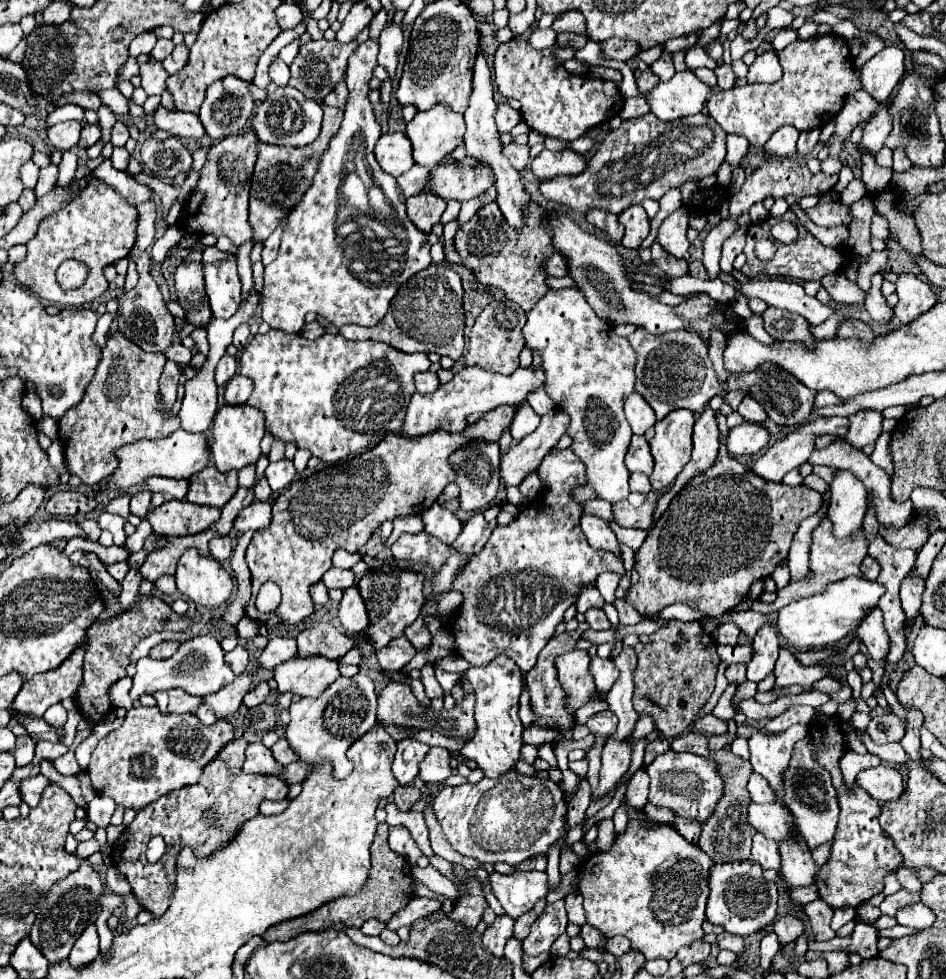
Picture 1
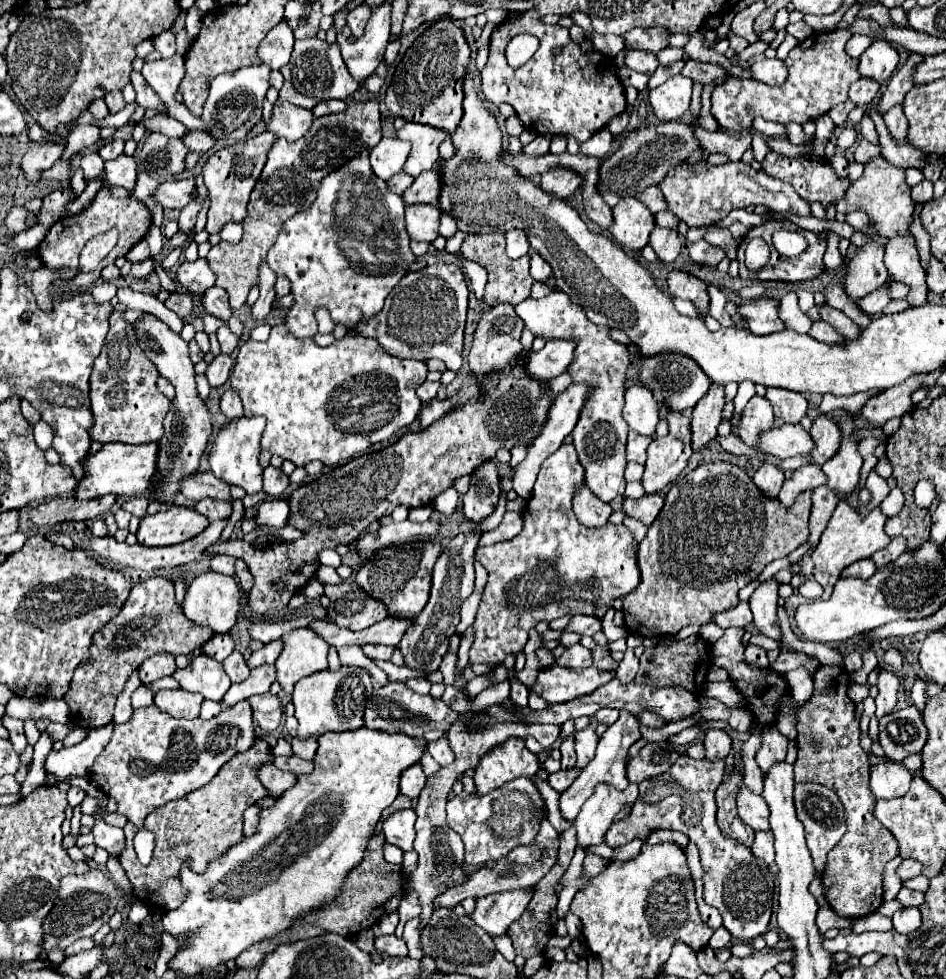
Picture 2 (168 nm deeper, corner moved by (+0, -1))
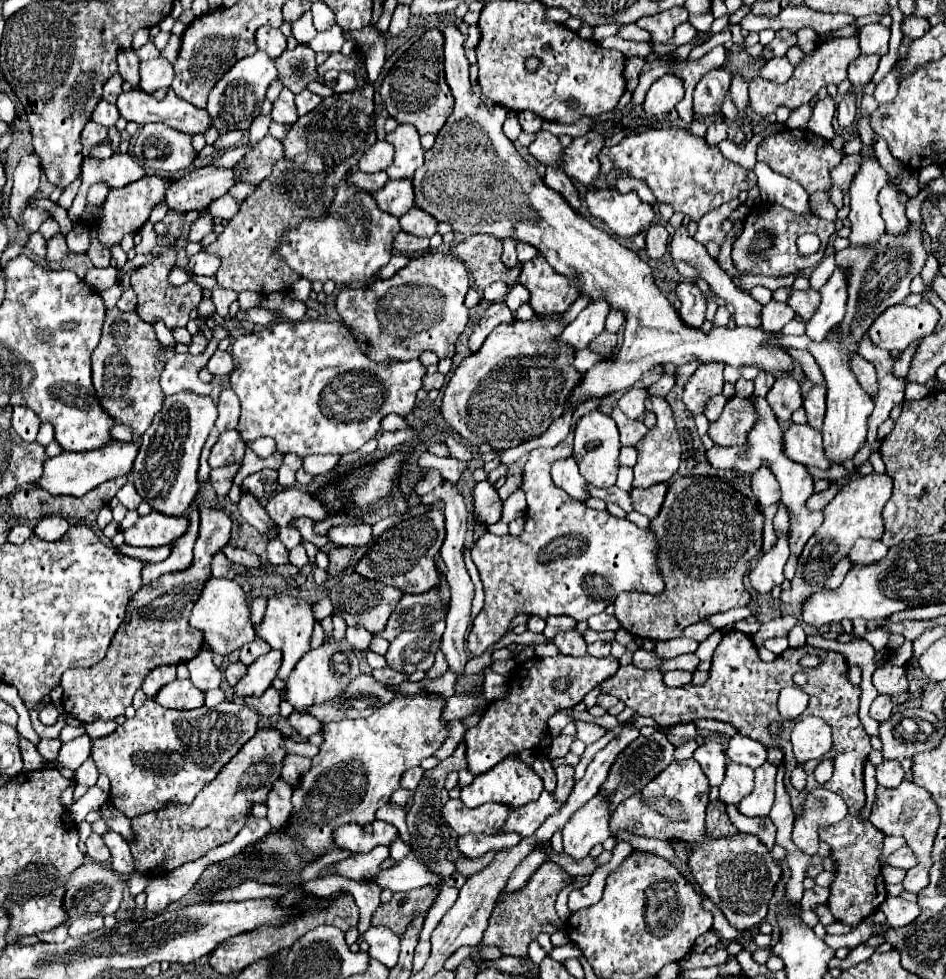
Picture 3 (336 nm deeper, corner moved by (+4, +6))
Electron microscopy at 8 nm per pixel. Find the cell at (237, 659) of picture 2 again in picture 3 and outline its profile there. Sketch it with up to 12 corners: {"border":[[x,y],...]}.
{"border":[[240,662],[230,664],[224,672],[226,682],[236,686],[244,678],[246,666]]}

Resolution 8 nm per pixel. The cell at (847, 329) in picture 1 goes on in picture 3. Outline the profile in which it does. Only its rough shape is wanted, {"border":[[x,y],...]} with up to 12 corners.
{"border":[[792,290],[786,302],[806,322],[820,292]]}

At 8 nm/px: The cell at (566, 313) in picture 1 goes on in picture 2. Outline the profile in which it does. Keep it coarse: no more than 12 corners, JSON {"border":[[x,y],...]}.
{"border":[[562,291],[514,306],[544,341],[572,339],[588,385],[572,431],[586,485],[624,495],[630,351]]}

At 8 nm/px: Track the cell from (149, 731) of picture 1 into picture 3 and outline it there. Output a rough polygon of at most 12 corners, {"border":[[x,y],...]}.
{"border":[[146,700],[92,744],[110,804],[192,804],[256,734],[246,704]]}

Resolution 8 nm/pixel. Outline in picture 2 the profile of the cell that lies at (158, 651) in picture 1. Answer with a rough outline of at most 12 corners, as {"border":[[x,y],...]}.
{"border":[[152,655],[140,665],[142,683],[172,675],[174,655]]}

